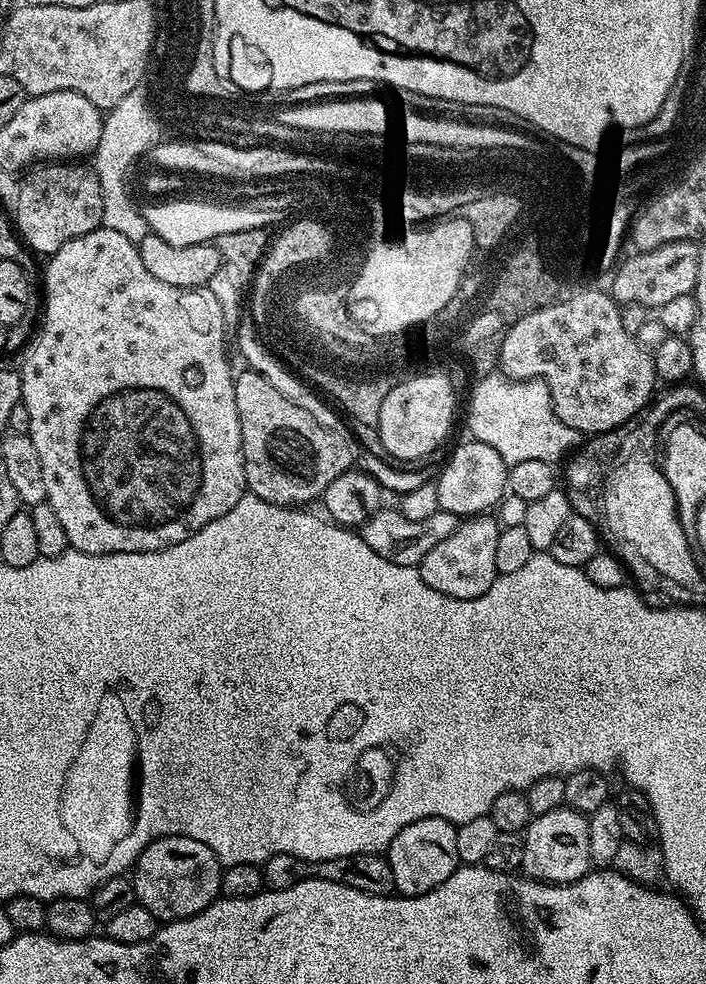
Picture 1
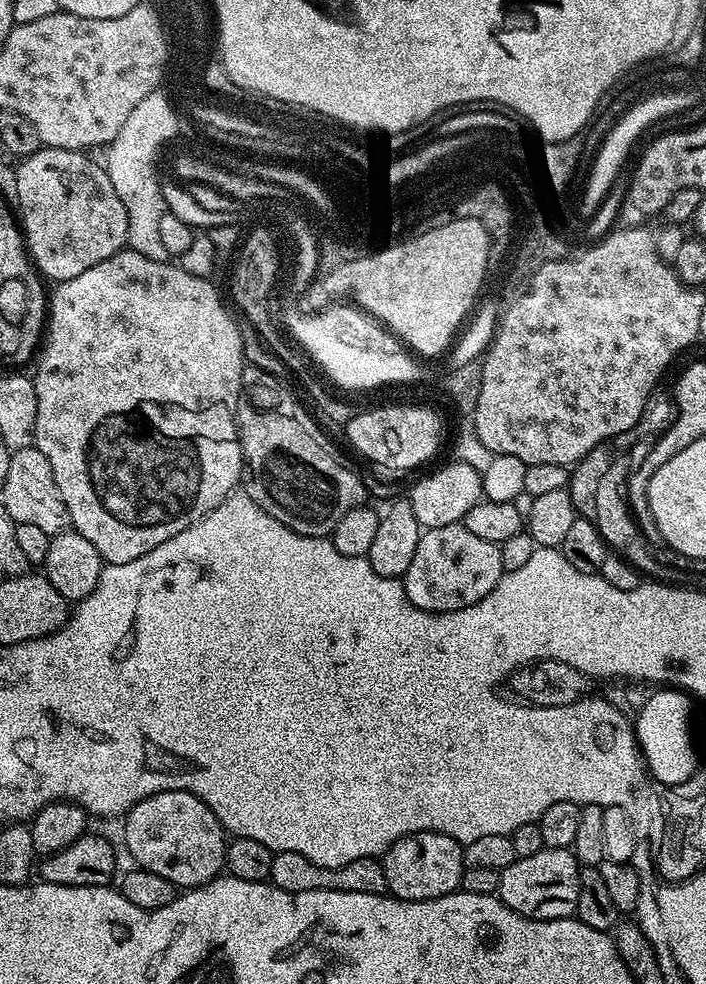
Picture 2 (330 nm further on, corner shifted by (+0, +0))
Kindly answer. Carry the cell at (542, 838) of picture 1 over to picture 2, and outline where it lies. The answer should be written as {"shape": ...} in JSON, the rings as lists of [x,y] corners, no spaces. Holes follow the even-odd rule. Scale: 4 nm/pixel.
{"shape":[[[544,847],[538,854],[519,857],[499,872],[499,898],[507,908],[531,920],[569,919],[578,906],[581,867],[571,850]]]}

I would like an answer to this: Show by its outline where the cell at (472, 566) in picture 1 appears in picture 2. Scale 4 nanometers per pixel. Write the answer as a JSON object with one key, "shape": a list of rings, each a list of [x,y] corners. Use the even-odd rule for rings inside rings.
{"shape":[[[459,522],[439,526],[437,529],[425,528],[421,531],[420,541],[414,550],[414,558],[408,569],[404,571],[402,583],[406,590],[406,598],[414,606],[427,612],[449,612],[450,610],[462,610],[466,606],[474,606],[474,602],[486,598],[486,594],[490,594],[490,590],[498,586],[504,573],[500,545],[485,542],[483,538],[470,534],[470,530],[466,530],[463,523]]]}

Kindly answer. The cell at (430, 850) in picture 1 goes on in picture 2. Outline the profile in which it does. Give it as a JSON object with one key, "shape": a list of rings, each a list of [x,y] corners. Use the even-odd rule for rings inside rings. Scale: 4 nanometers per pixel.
{"shape":[[[411,832],[398,838],[382,857],[388,892],[397,900],[433,900],[457,891],[465,870],[464,849],[441,832]]]}

